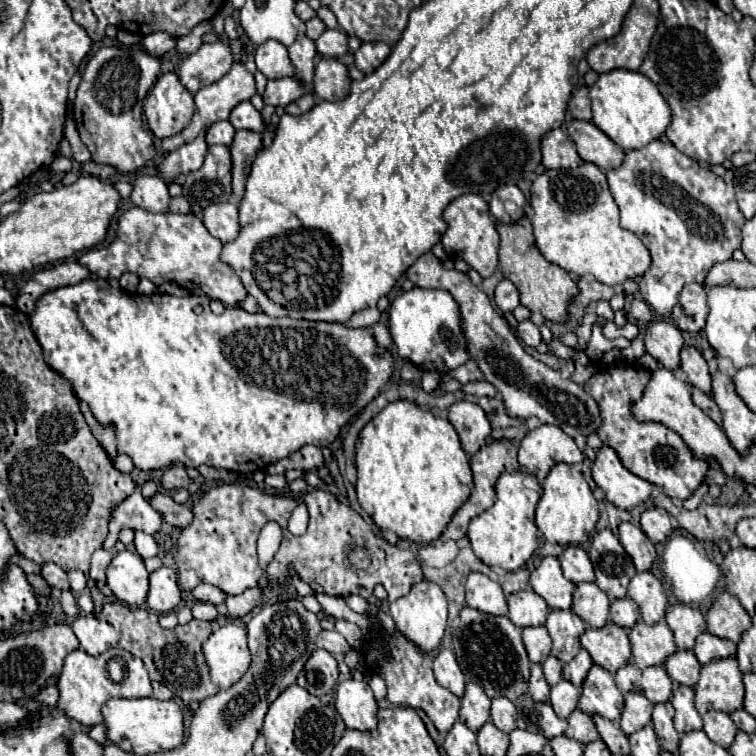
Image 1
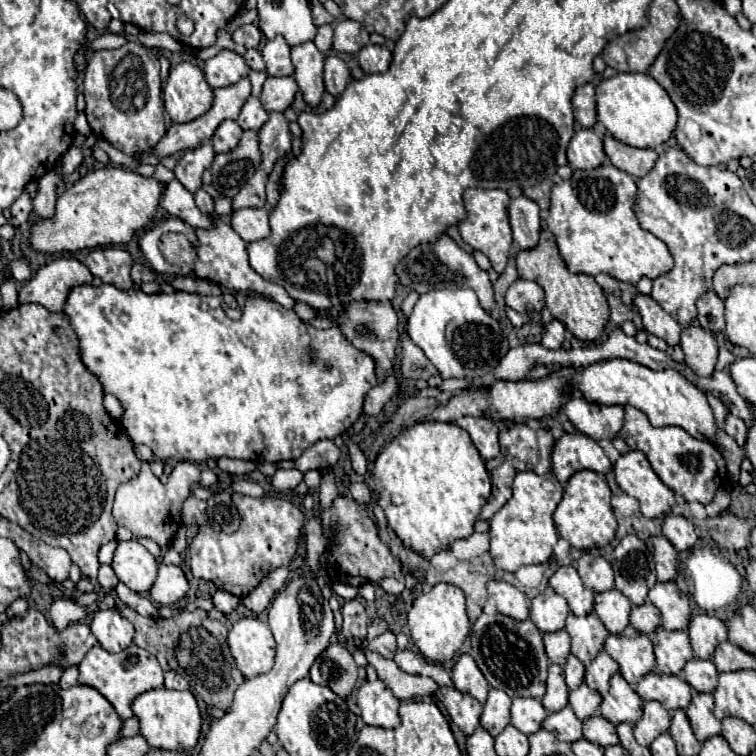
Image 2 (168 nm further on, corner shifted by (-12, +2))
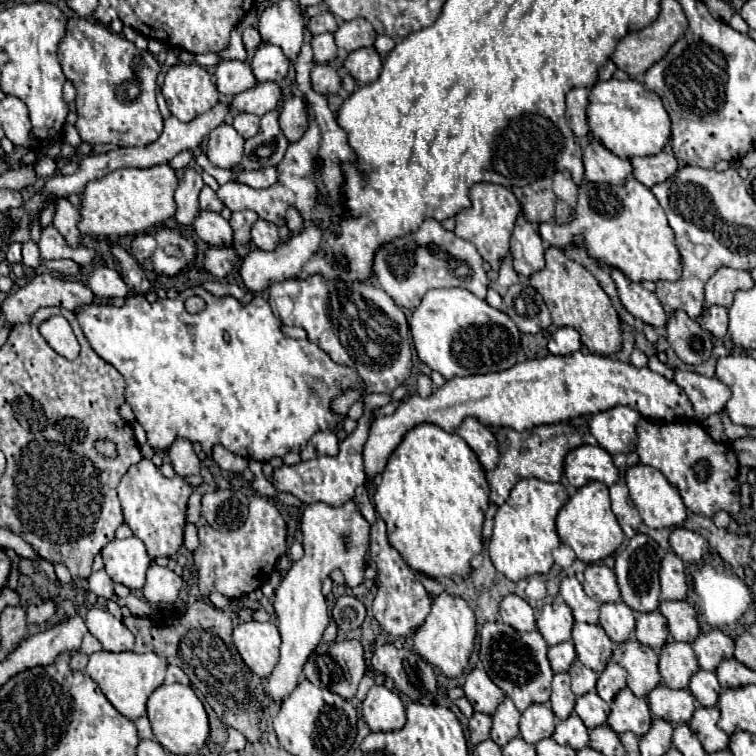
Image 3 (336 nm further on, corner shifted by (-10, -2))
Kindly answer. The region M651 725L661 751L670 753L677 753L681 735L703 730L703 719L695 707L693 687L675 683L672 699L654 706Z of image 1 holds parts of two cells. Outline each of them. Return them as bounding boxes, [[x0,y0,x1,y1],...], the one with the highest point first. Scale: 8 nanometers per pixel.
[[669,683,703,735],[652,703,681,753]]

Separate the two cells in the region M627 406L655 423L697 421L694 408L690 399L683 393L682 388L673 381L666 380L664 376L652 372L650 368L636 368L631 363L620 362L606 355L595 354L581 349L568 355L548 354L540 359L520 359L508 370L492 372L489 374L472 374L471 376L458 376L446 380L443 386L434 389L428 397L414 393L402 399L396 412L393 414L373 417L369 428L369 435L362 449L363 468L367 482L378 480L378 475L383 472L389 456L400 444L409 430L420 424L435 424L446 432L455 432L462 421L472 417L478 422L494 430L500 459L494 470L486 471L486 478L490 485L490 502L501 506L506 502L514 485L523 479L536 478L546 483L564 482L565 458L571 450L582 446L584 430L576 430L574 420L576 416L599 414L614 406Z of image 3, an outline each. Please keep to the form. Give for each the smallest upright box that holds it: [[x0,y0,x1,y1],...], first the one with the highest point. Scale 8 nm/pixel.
[[362,349,698,482],[486,421,584,506]]

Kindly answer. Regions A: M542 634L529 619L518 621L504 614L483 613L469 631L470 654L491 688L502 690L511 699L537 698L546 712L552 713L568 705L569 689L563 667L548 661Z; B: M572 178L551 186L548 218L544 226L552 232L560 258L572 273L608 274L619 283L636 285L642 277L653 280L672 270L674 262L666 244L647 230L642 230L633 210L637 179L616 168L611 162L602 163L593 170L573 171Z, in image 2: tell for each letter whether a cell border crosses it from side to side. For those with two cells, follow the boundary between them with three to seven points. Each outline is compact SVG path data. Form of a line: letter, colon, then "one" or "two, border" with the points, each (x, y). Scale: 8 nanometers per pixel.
A: two, border (549, 663), (546, 669), (546, 689), (541, 699)
B: one

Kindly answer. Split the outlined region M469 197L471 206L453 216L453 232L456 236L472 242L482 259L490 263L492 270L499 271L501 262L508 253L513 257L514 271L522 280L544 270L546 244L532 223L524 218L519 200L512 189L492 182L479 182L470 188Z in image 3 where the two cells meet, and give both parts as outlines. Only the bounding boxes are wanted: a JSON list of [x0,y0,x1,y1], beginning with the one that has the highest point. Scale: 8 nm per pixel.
[[455,182,522,271],[509,213,546,280]]

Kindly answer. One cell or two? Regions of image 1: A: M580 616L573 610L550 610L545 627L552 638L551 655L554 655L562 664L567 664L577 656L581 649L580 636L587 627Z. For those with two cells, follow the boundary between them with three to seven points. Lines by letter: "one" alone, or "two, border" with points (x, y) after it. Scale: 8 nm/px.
A: one

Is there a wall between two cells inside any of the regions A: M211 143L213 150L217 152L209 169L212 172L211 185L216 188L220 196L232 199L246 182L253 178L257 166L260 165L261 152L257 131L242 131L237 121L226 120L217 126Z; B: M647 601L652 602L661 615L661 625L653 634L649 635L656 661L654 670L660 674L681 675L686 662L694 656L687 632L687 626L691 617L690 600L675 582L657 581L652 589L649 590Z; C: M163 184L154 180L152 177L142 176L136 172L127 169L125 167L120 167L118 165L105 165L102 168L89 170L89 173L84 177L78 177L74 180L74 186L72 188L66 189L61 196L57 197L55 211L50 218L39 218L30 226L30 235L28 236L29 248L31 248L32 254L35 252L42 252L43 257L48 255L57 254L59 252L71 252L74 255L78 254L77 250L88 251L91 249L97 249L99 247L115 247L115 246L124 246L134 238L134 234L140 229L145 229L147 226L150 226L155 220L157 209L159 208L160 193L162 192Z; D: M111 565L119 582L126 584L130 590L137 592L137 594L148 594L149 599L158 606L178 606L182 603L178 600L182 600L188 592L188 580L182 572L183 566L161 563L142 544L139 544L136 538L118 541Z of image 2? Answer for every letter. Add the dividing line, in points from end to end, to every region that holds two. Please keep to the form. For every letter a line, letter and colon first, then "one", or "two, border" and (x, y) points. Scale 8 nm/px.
A: two, border (243, 131), (234, 148), (217, 153)
B: two, border (659, 626), (669, 631), (686, 629)
C: one
D: two, border (160, 562), (157, 565), (156, 576), (148, 593)

